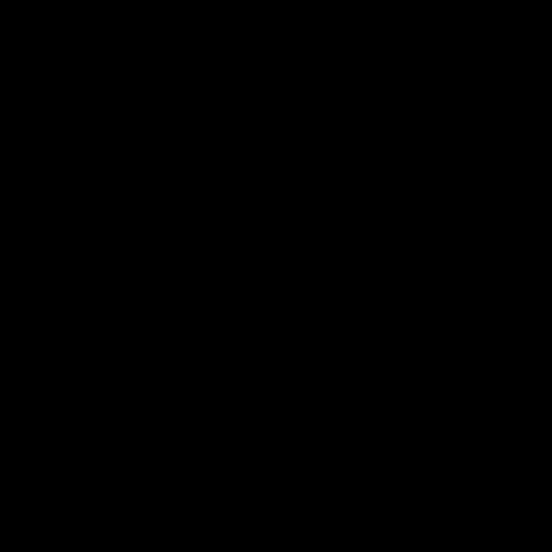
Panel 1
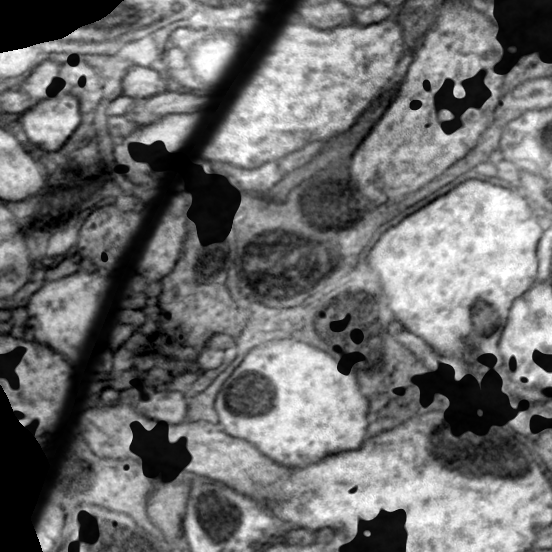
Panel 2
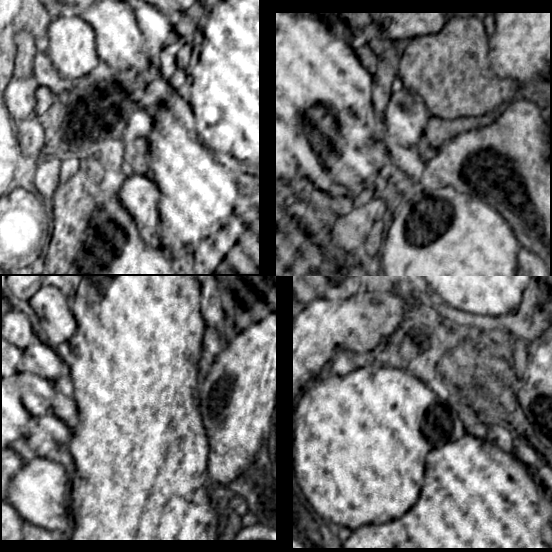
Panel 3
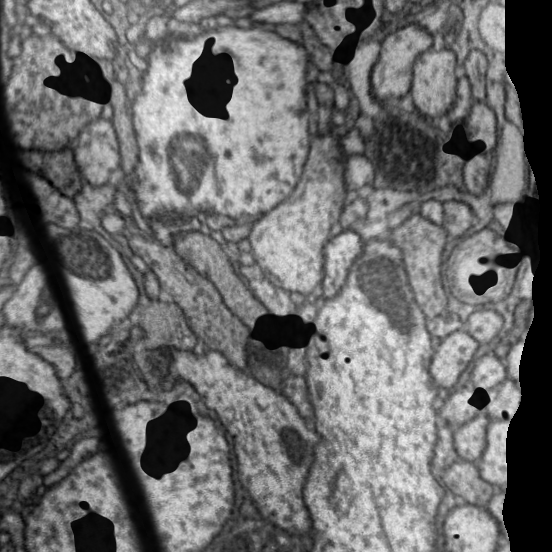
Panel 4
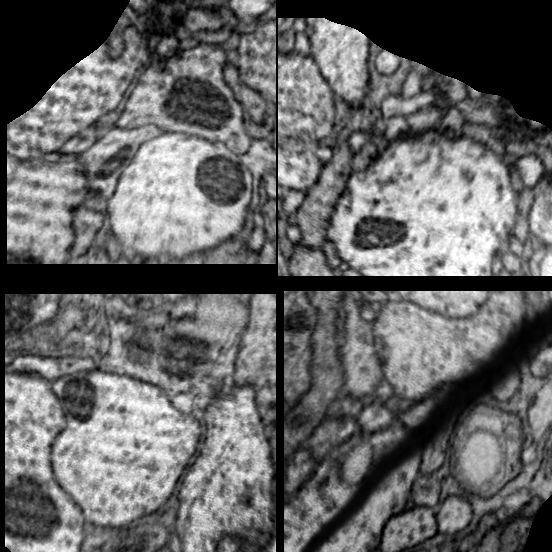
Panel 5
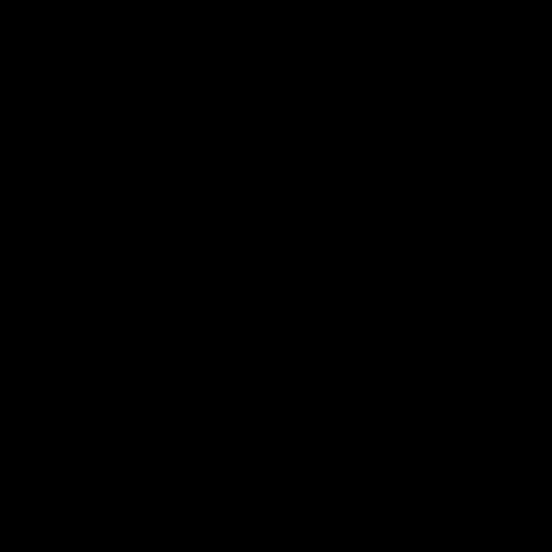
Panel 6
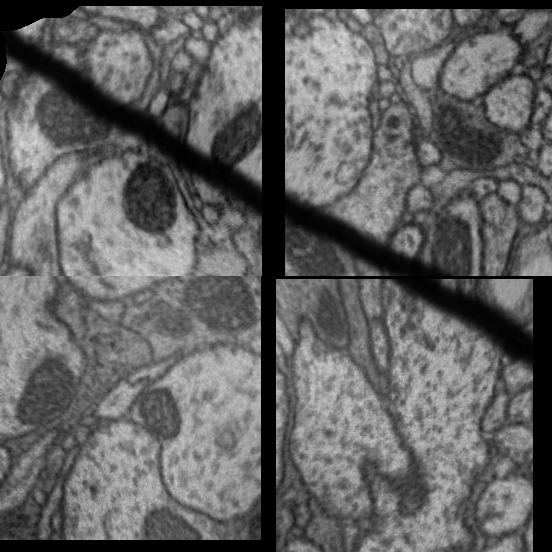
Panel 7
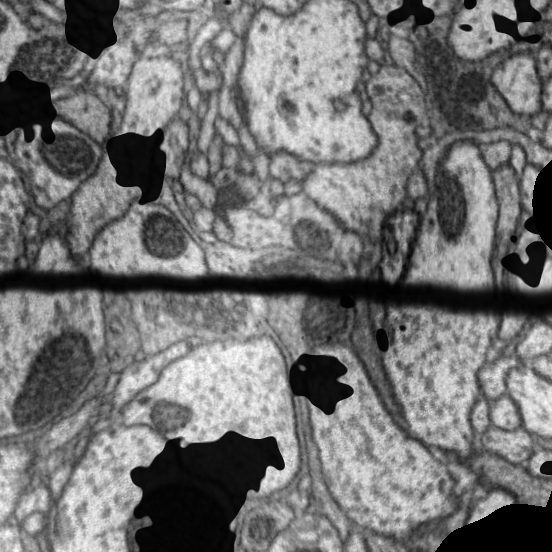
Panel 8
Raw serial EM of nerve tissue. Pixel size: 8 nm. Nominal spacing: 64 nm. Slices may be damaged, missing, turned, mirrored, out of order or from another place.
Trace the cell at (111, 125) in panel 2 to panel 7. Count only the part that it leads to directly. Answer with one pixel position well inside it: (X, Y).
(482, 187)

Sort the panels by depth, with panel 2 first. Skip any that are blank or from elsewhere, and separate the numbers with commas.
2, 8, 7, 5, 4, 3

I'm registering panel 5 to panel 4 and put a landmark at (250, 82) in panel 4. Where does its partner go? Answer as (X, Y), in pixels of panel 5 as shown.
(463, 214)

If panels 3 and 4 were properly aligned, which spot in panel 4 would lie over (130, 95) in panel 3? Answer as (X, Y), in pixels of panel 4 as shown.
(373, 141)

